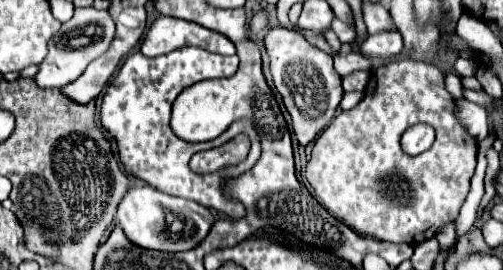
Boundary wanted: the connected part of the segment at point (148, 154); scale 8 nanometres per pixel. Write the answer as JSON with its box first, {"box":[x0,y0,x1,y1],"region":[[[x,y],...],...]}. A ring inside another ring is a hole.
{"box":[101,48,261,218],"region":[[[179,48],[175,52],[169,52],[165,56],[157,58],[147,58],[141,52],[135,52],[127,56],[123,62],[121,70],[109,84],[103,96],[101,104],[101,124],[103,128],[117,140],[117,150],[119,158],[125,166],[125,170],[149,186],[171,194],[171,196],[181,196],[187,200],[193,200],[197,204],[203,204],[207,208],[215,208],[231,218],[241,218],[245,214],[245,208],[241,202],[225,194],[225,182],[241,176],[243,172],[251,170],[253,164],[257,162],[261,154],[261,144],[259,136],[249,120],[237,120],[233,122],[221,136],[209,142],[185,142],[173,134],[169,128],[169,114],[171,114],[171,104],[177,98],[181,90],[187,86],[193,86],[195,82],[201,82],[205,78],[227,78],[237,72],[239,58],[237,56],[219,56],[201,48]],[[237,134],[247,134],[251,140],[251,150],[245,162],[239,166],[223,168],[213,174],[201,176],[189,170],[189,158],[199,152],[199,150],[209,150],[213,146],[221,146],[235,138]]]}

